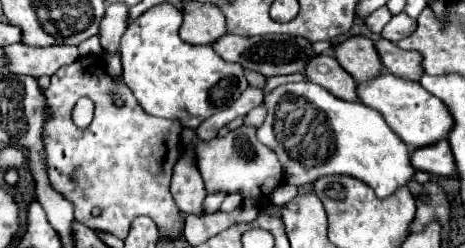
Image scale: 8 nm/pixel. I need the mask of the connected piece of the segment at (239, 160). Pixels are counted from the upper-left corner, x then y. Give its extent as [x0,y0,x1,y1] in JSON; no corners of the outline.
[181,126,283,214]

